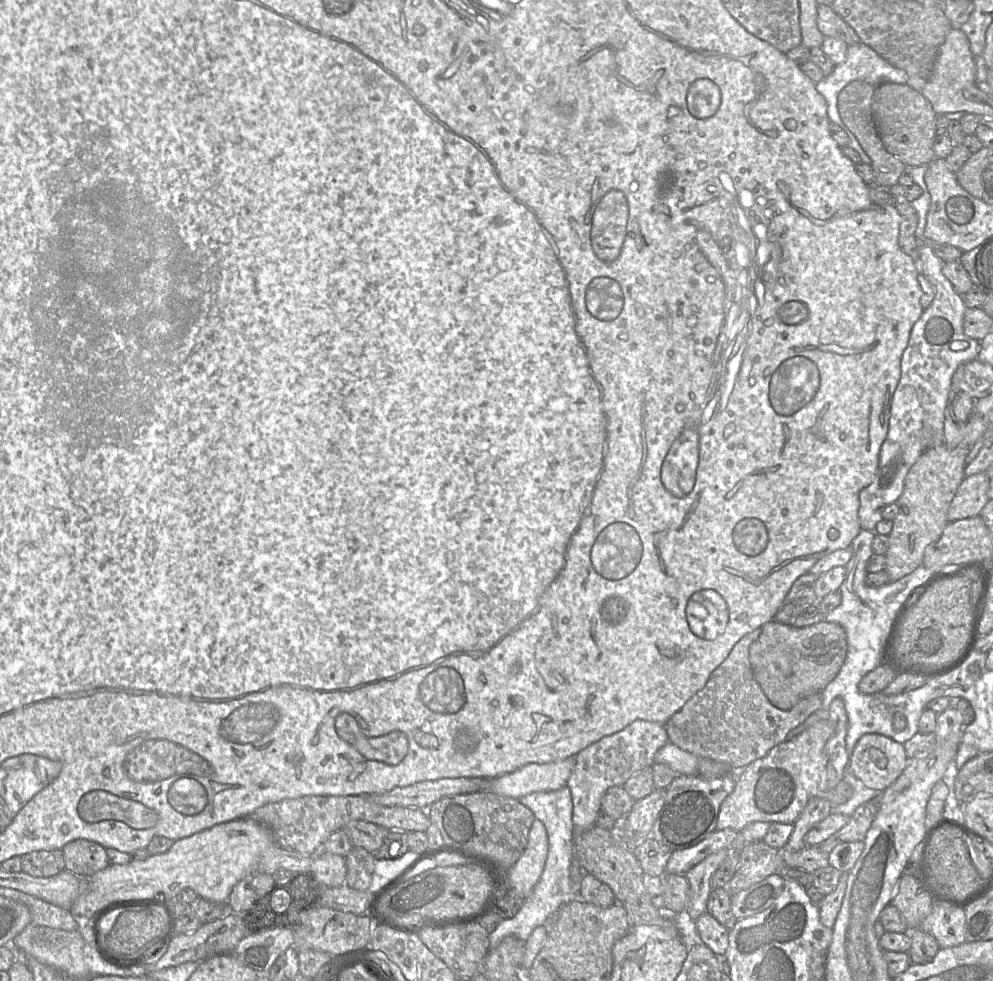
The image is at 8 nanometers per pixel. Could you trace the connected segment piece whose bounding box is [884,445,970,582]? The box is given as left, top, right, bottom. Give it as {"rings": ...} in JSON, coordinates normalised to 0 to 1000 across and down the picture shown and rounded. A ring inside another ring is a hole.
{"rings":[[[952,454],[937,457],[925,466],[914,480],[909,502],[902,512],[905,522],[898,531],[898,540],[894,545],[894,560],[891,565],[890,582],[895,586],[896,593],[909,589],[927,577],[933,558],[947,548],[951,538],[956,533],[954,528],[955,520],[966,494],[973,486],[971,479],[976,459],[976,456],[956,458]]]}

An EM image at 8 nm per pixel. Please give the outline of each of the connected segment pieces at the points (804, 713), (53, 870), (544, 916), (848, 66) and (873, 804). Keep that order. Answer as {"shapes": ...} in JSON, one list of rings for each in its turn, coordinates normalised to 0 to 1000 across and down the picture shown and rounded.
{"shapes":[[[[762,640],[749,647],[738,659],[732,671],[716,686],[711,698],[670,737],[673,756],[703,772],[733,779],[739,786],[744,786],[771,771],[781,759],[792,755],[797,744],[828,722],[827,706],[810,710],[795,724],[784,723],[773,714],[760,693],[754,674],[754,660],[763,651],[766,643],[766,640]]],[[[62,865],[38,866],[22,873],[22,888],[36,894],[48,894],[65,887]]],[[[568,801],[558,806],[537,807],[522,815],[549,841],[553,859],[552,872],[545,894],[535,912],[529,916],[524,929],[515,937],[506,937],[501,946],[493,951],[493,967],[502,964],[512,954],[530,959],[539,946],[548,943],[577,915],[574,891],[578,875],[579,843],[576,836],[577,819],[573,802]]],[[[866,43],[864,45],[854,47],[852,60],[850,61],[850,63],[842,66],[836,76],[830,78],[827,83],[822,85],[822,92],[831,100],[833,104],[833,115],[835,122],[838,125],[845,127],[853,137],[855,141],[855,149],[865,157],[868,166],[877,168],[877,162],[871,156],[861,138],[850,126],[844,113],[843,104],[846,93],[854,85],[860,82],[867,82],[881,89],[884,89],[890,85],[913,86],[914,76],[910,71],[898,67],[896,64],[886,58],[874,46]]],[[[887,809],[866,821],[849,844],[822,863],[828,869],[836,870],[846,859],[870,857],[886,822]]]]}

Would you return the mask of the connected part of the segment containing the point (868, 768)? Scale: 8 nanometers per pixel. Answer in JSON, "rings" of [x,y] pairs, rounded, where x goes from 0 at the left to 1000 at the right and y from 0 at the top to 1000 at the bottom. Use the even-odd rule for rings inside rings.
{"rings":[[[886,748],[869,749],[855,774],[861,792],[886,807],[902,796],[916,775],[909,758]]]}

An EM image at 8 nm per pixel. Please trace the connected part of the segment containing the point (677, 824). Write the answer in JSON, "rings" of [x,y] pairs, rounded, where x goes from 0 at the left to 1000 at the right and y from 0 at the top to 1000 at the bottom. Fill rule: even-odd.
{"rings":[[[740,789],[719,794],[705,790],[682,790],[671,804],[671,812],[659,839],[656,853],[677,869],[696,864],[721,846],[725,822],[740,803]]]}

